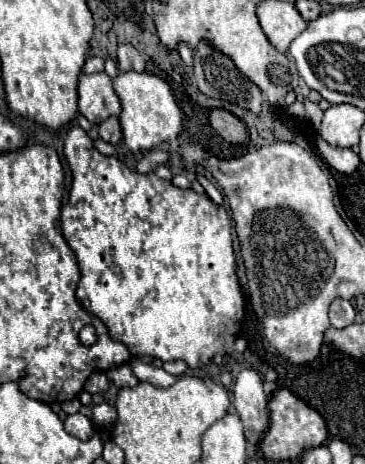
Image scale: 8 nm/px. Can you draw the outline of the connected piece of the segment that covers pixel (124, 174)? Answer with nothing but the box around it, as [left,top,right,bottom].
[60,123,244,369]

